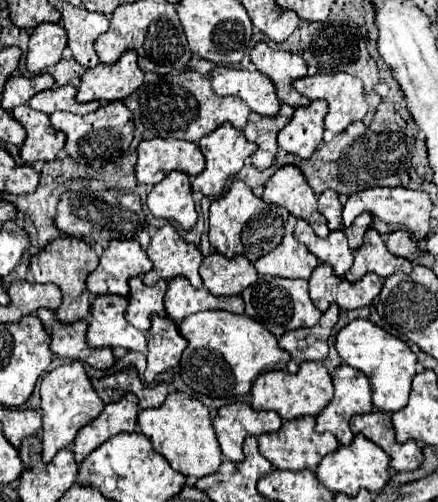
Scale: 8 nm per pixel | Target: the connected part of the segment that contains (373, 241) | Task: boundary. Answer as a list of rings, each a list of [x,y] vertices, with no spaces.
[[[369,229],[365,233],[365,241],[363,245],[355,251],[355,263],[353,267],[345,273],[347,281],[359,281],[365,273],[377,273],[379,277],[389,277],[397,271],[411,271],[413,263],[403,259],[403,257],[395,257],[393,253],[387,251],[381,235],[375,229]]]

